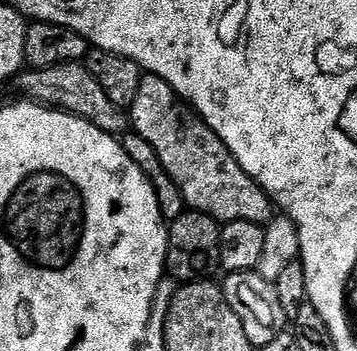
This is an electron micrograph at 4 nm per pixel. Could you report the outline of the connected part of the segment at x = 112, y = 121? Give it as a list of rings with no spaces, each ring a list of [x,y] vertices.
[[[61,62],[57,66],[26,69],[17,76],[17,83],[27,100],[79,115],[112,136],[121,136],[121,131],[128,127],[127,112],[108,101],[108,93],[100,89],[100,81],[96,81],[96,77],[92,77],[90,70],[81,62]]]

